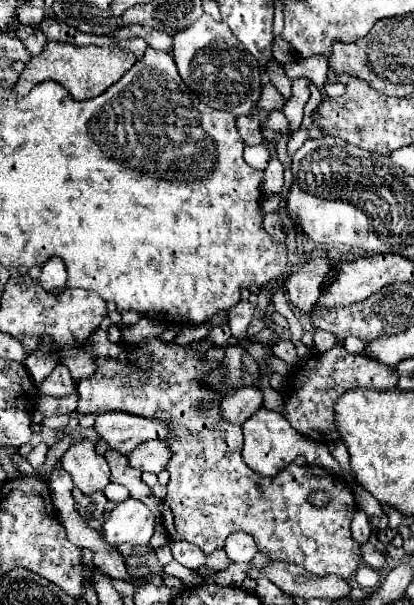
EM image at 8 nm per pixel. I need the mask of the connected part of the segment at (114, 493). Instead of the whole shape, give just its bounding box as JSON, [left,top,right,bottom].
[104,482,129,503]

